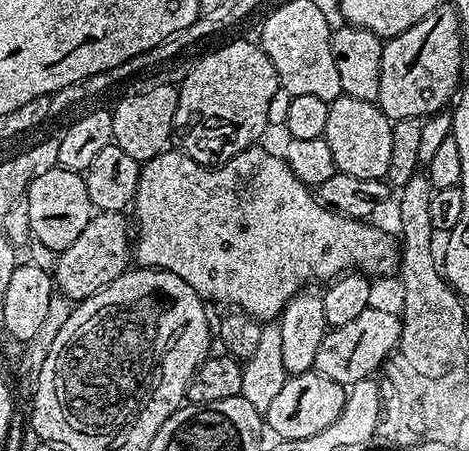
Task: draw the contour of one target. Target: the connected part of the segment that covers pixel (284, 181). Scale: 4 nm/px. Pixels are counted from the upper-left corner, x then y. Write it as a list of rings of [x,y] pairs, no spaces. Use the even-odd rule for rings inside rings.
[[[260,148],[244,149],[238,155],[231,157],[229,161],[215,167],[200,165],[193,157],[188,156],[183,151],[160,153],[154,159],[143,162],[134,202],[134,210],[136,209],[134,225],[135,228],[136,225],[140,228],[137,233],[136,230],[134,233],[135,264],[149,269],[168,269],[174,275],[186,279],[186,283],[190,283],[190,287],[194,287],[194,291],[200,297],[205,299],[217,297],[220,301],[229,301],[232,304],[229,306],[248,313],[261,323],[268,323],[279,318],[286,305],[290,303],[292,296],[300,292],[301,289],[316,283],[312,281],[328,283],[345,271],[359,271],[365,275],[373,275],[372,273],[395,274],[397,272],[398,241],[395,236],[392,238],[390,234],[383,233],[376,225],[368,225],[372,223],[367,220],[359,217],[347,217],[341,213],[336,213],[327,205],[323,205],[319,196],[290,169],[279,152],[271,153],[268,149]]]

